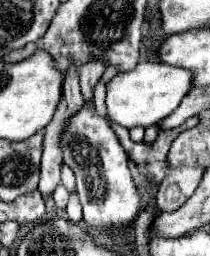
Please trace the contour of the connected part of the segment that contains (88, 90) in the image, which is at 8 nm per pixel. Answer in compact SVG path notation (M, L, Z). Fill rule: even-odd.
M86 63L86 65L82 65L80 69L78 69L78 73L80 73L80 87L82 87L82 95L84 95L84 101L86 103L92 103L92 99L94 99L94 87L96 87L96 83L98 83L98 79L102 77L102 73L104 73L104 65L102 63Z

